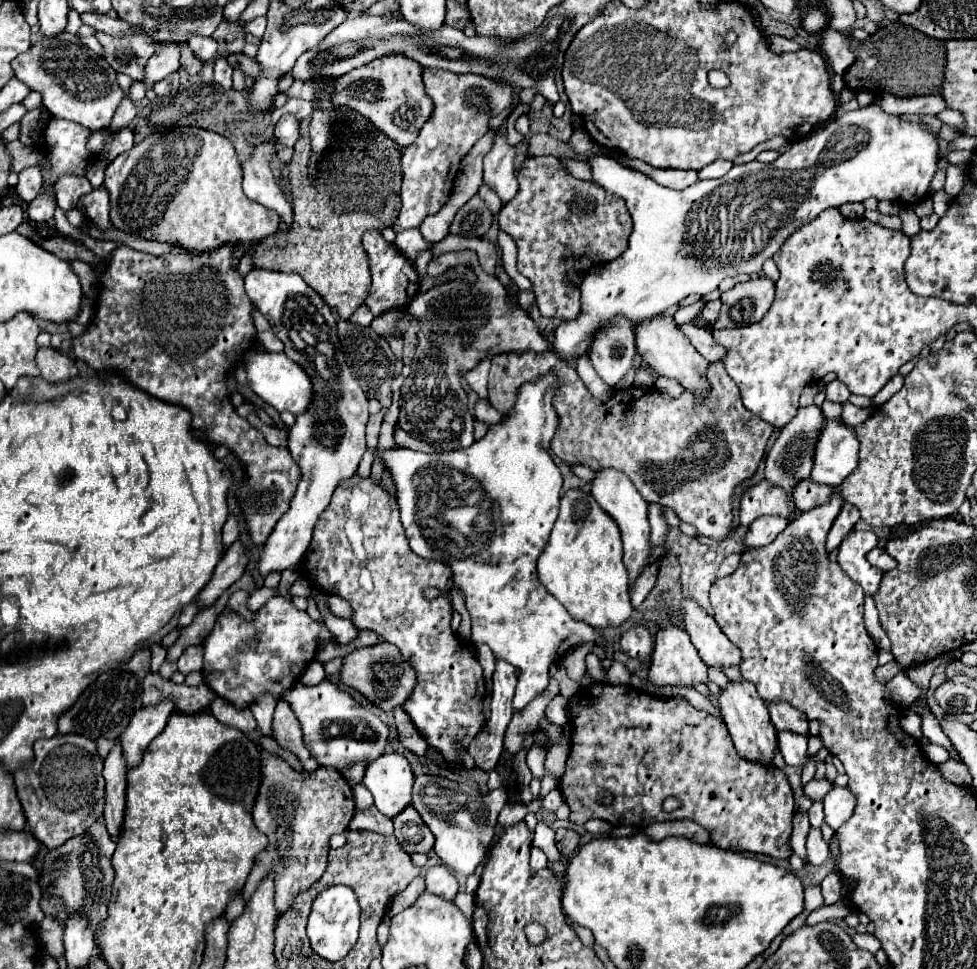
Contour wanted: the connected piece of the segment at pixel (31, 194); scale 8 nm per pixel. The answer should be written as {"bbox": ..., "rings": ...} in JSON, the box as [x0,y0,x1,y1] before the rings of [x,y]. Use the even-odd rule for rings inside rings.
{"bbox":[16,166,42,202],"rings":[[[30,166],[26,170],[22,170],[18,174],[18,184],[16,184],[16,194],[22,202],[32,202],[38,192],[42,190],[42,174],[40,174],[40,168],[36,166]]]}

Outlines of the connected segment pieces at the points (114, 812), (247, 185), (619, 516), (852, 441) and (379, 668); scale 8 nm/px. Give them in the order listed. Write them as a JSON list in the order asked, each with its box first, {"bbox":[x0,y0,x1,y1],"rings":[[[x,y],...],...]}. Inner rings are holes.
[{"bbox":[102,738,128,840],"rings":[[[116,738],[112,750],[104,758],[104,770],[102,770],[102,776],[106,780],[104,820],[112,840],[118,840],[118,834],[122,830],[124,808],[126,808],[126,772],[128,772],[128,766],[122,754],[122,744],[120,744],[120,738]]]},{"bbox":[242,142,292,226],"rings":[[[268,142],[268,144],[258,144],[252,150],[252,156],[244,162],[242,172],[244,172],[244,194],[270,208],[276,210],[278,216],[290,226],[292,224],[292,206],[290,202],[284,198],[282,190],[278,188],[278,184],[274,182],[274,174],[270,170],[270,160],[276,154],[276,144]]]},{"bbox":[590,468,650,582],"rings":[[[614,468],[598,470],[596,476],[594,476],[594,480],[592,480],[590,492],[592,492],[594,500],[598,502],[598,506],[604,512],[608,512],[608,516],[612,516],[612,520],[620,528],[620,538],[622,538],[622,548],[624,548],[624,566],[628,568],[630,582],[634,582],[638,578],[638,574],[650,564],[648,562],[648,556],[650,556],[650,542],[648,542],[648,534],[650,534],[648,504],[636,492],[634,484],[622,472],[614,470]]]},{"bbox":[812,418,858,486],"rings":[[[840,418],[824,420],[824,432],[816,444],[812,480],[818,484],[838,486],[858,466],[858,440],[850,426]]]},{"bbox":[340,642,416,712],"rings":[[[378,642],[368,648],[358,648],[342,658],[340,670],[342,684],[354,688],[362,696],[366,696],[372,704],[382,708],[384,712],[392,712],[396,706],[402,706],[404,700],[412,694],[416,684],[416,670],[400,656],[400,650],[390,642]]]}]

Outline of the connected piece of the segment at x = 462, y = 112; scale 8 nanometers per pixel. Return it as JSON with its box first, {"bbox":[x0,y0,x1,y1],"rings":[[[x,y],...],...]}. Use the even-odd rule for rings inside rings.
{"bbox":[394,68,512,232],"rings":[[[424,68],[426,94],[434,100],[434,112],[420,130],[414,144],[402,148],[402,208],[394,222],[394,232],[418,228],[426,216],[446,204],[452,183],[466,152],[488,132],[488,122],[512,102],[512,88],[478,74],[454,74],[440,68]]]}

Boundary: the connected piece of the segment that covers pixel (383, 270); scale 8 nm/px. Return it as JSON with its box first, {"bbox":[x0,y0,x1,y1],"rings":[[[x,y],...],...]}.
{"bbox":[362,230,420,316],"rings":[[[378,230],[364,232],[362,246],[368,254],[370,272],[372,272],[372,284],[370,284],[370,290],[368,290],[368,298],[364,302],[368,306],[368,310],[374,316],[380,316],[380,314],[386,314],[390,310],[406,308],[406,304],[410,304],[412,298],[420,290],[420,276],[418,276],[412,260],[408,260],[394,244],[386,242]]]}

